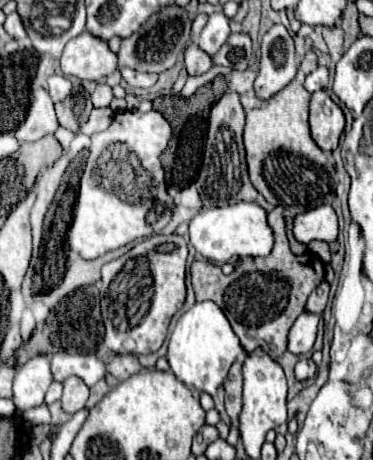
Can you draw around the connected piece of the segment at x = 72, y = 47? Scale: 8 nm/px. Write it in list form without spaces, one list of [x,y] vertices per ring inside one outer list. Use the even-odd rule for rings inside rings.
[[[82,32],[66,44],[60,64],[66,76],[98,82],[118,70],[118,56],[108,48],[108,42]]]

